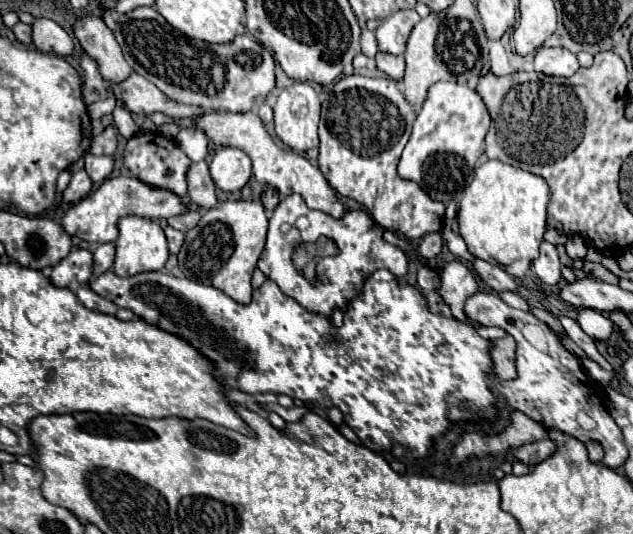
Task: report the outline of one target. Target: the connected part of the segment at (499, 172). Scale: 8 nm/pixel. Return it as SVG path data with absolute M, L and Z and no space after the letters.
M487 161L475 169L473 181L461 197L457 211L459 233L477 259L487 261L489 257L509 275L521 279L539 255L549 195L551 191L543 177L503 161Z

